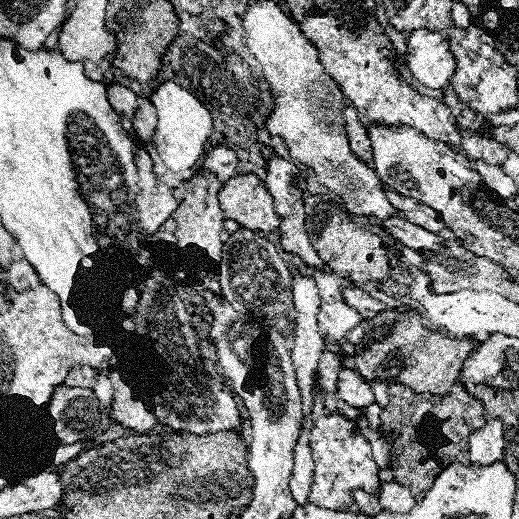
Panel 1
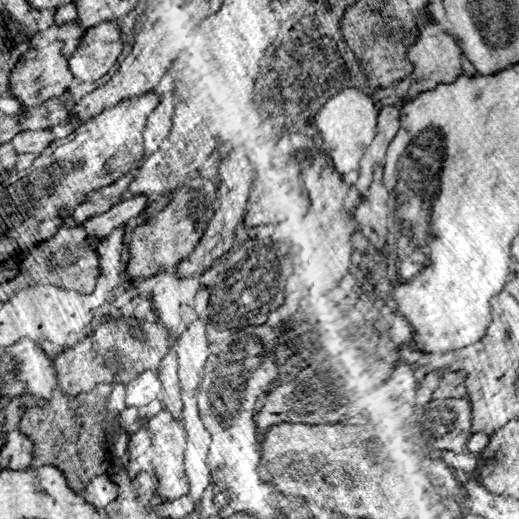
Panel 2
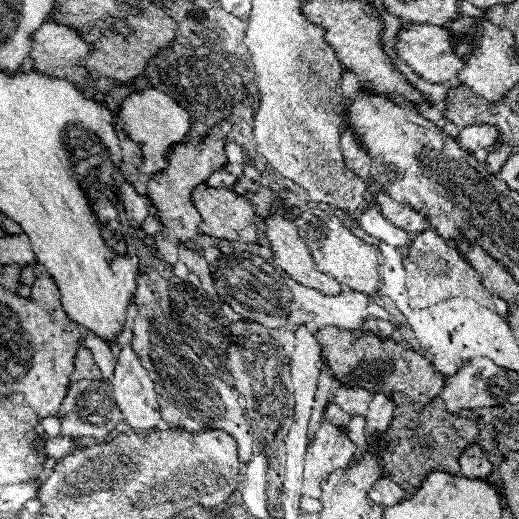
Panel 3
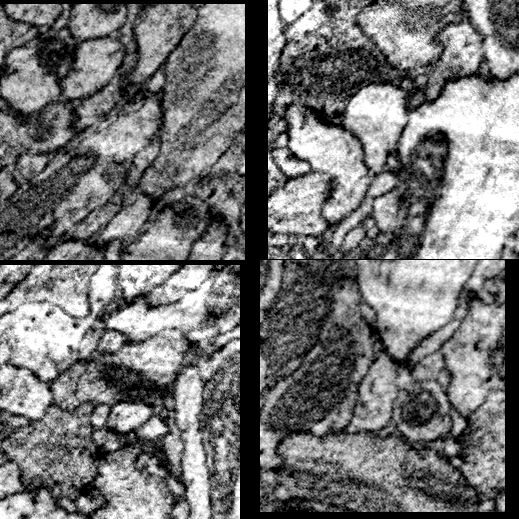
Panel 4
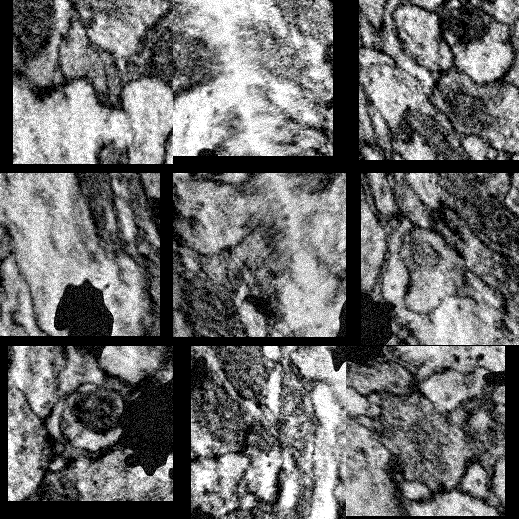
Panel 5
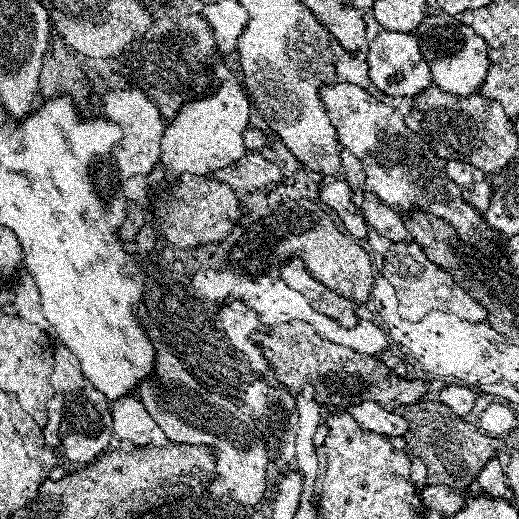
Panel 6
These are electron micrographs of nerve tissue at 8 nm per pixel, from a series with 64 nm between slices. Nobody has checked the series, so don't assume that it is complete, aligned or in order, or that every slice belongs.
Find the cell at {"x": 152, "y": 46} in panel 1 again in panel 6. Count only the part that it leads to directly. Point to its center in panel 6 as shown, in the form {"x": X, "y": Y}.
{"x": 94, "y": 7}

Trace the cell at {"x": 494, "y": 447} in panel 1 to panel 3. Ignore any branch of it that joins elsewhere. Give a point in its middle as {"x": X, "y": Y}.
{"x": 473, "y": 463}

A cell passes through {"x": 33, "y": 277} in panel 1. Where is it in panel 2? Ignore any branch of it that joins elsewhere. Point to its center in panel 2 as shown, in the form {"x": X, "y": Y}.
{"x": 518, "y": 289}

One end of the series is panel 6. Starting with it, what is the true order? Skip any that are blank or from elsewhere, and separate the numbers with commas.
6, 5, 4, 3, 2, 1

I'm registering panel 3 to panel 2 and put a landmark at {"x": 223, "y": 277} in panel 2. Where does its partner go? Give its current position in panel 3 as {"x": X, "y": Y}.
{"x": 280, "y": 281}

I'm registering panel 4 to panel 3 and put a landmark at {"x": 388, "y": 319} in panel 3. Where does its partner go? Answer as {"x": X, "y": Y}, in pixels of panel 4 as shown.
{"x": 107, "y": 323}

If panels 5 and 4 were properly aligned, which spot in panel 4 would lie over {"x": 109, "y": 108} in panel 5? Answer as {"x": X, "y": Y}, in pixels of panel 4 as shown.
{"x": 429, "y": 112}

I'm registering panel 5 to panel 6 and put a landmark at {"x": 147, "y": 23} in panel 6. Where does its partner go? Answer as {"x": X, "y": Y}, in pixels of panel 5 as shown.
{"x": 158, "y": 8}

